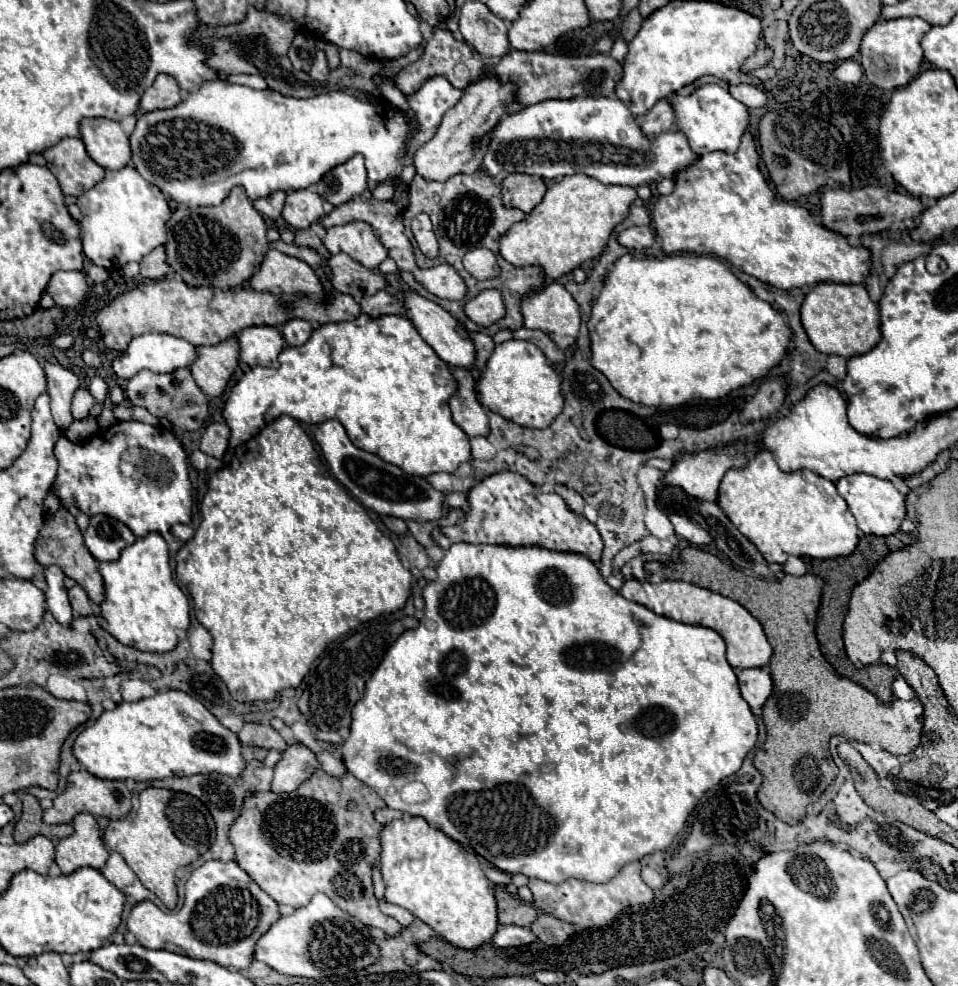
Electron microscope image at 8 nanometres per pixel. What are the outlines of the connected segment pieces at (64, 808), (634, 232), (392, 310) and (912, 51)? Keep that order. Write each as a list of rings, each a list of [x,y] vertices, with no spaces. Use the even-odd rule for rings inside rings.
[[[77,770],[67,776],[67,788],[63,794],[59,794],[53,800],[53,806],[43,812],[43,822],[45,824],[63,824],[71,822],[75,814],[87,812],[93,816],[105,816],[105,818],[119,818],[127,816],[131,812],[131,792],[127,790],[125,782],[121,780],[101,780],[89,774],[87,770]]]
[[[633,226],[619,234],[619,244],[633,250],[645,250],[653,246],[653,242],[655,242],[655,234],[649,226]]]
[[[385,290],[373,294],[373,296],[365,296],[363,300],[359,300],[361,312],[367,316],[383,316],[383,314],[403,314],[403,304],[397,296],[387,294]]]
[[[879,18],[871,28],[865,30],[861,40],[861,66],[865,76],[879,88],[893,90],[909,84],[921,68],[923,50],[921,50],[921,36],[929,30],[929,22],[921,18],[893,18],[885,20]]]

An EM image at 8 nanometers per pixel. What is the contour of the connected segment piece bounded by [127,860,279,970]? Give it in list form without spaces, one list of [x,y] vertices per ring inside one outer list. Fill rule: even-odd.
[[[205,862],[185,882],[185,904],[175,914],[163,914],[153,902],[139,902],[127,918],[127,930],[151,950],[169,950],[191,958],[213,960],[225,968],[247,970],[257,938],[279,918],[277,902],[265,894],[235,862]]]

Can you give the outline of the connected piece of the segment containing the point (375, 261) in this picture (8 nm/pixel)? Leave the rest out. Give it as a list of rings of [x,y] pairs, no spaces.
[[[361,222],[329,228],[327,236],[323,238],[323,244],[331,254],[345,252],[369,270],[375,270],[387,258],[383,244],[377,240],[377,236],[373,236],[369,224]]]

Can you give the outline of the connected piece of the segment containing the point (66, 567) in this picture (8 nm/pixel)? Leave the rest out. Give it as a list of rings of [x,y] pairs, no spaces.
[[[59,508],[51,518],[45,520],[43,528],[39,530],[39,538],[35,542],[35,560],[41,566],[51,566],[51,564],[59,564],[59,568],[63,570],[65,576],[77,580],[79,586],[85,588],[85,592],[89,594],[89,598],[93,602],[101,602],[103,596],[103,580],[101,574],[97,570],[97,560],[91,556],[91,552],[87,550],[85,542],[83,542],[83,534],[75,522],[75,518],[69,514],[67,508]]]

